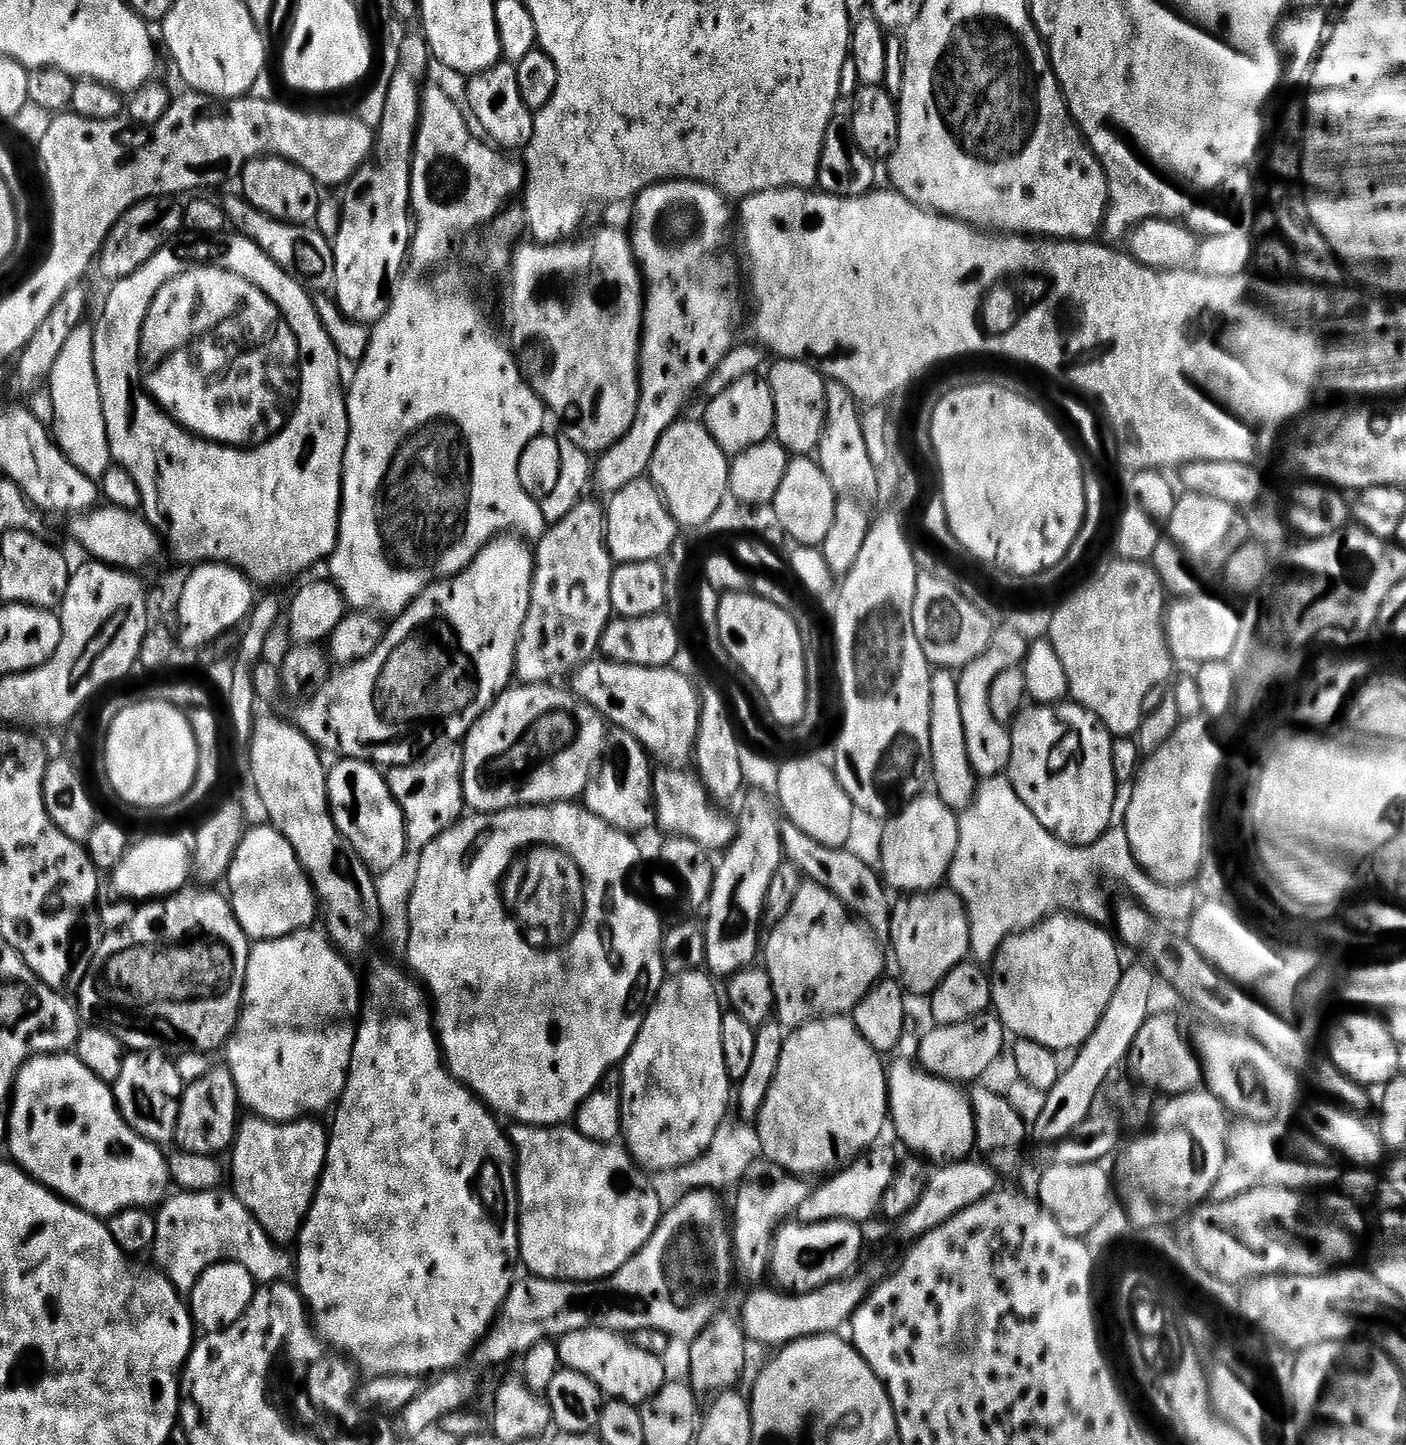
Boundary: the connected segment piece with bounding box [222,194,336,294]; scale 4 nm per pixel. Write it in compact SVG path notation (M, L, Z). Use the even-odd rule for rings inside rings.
M243 195L228 196L222 200L224 215L237 233L243 234L254 241L266 255L284 272L296 277L301 284L317 293L324 294L335 289L334 250L332 240L319 231L316 226L307 224L288 224L284 220L275 220L273 216L259 212L248 203Z

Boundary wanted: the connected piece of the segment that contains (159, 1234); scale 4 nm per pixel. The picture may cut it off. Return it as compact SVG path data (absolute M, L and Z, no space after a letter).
M219 1188L214 1191L181 1191L175 1194L159 1207L155 1215L152 1255L155 1265L167 1274L172 1285L182 1294L191 1293L198 1278L214 1264L231 1262L245 1266L262 1286L277 1283L285 1279L287 1273L291 1273L293 1255L287 1249L280 1249L269 1238L264 1227L234 1192Z

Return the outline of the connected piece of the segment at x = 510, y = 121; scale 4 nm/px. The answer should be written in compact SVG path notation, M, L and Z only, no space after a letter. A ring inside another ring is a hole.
M501 62L495 64L492 68L488 68L484 72L479 72L478 75L471 77L467 81L468 84L468 108L467 111L472 111L471 119L477 120L480 123L479 131L483 133L485 137L497 149L500 150L512 150L508 148L520 148L519 150L527 149L530 138L534 134L534 122L532 121L533 112L528 109L526 102L522 102L522 94L518 91L518 74L515 67L511 63Z

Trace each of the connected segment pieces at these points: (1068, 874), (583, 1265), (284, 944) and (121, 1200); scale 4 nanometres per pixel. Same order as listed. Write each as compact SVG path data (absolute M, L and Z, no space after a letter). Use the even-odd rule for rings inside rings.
M1004 774L984 778L977 783L976 797L970 807L959 813L958 821L958 850L948 871L947 883L964 903L970 922L971 955L977 961L990 962L1006 938L1041 924L1045 916L1071 914L1093 922L1104 922L1107 916L1109 919L1110 904L1108 908L1108 896L1103 892L1104 880L1120 880L1124 876L1128 839L1123 826L1109 828L1107 834L1087 848L1063 844L1043 828L1034 814L1030 814Z
M516 1126L510 1132L510 1139L514 1145L514 1171L516 1173L516 1198L518 1201L518 1223L520 1225L520 1254L519 1263L525 1264L527 1270L533 1276L541 1276L543 1280L577 1280L580 1284L587 1280L604 1280L613 1276L654 1234L662 1215L660 1208L660 1196L656 1188L647 1180L639 1164L632 1158L627 1147L615 1144L599 1144L590 1138L586 1138L581 1132L577 1132L572 1126L553 1126L551 1128L533 1128L531 1126Z
M316 931L295 932L277 940L257 940L251 945L246 966L246 978L244 979L244 1005L240 1007L240 1017L236 1023L236 1029L228 1037L226 1045L226 1053L228 1052L226 1067L234 1078L239 1103L243 1107L245 1104L250 1108L255 1117L261 1120L274 1120L276 1124L290 1124L293 1120L312 1118L320 1114L316 1112L324 1112L328 1107L329 1111L339 1101L348 1081L352 1051L356 1041L356 1025L362 1007L362 980L361 977L356 977L355 970L347 964L349 961L337 951L331 939L323 931L321 931L322 933Z
M57 1054L54 1056L36 1056L32 1060L27 1060L22 1066L22 1070L16 1076L16 1087L12 1090L12 1098L10 1101L10 1111L8 1114L8 1138L6 1147L12 1151L11 1159L15 1161L19 1167L23 1168L32 1179L45 1188L52 1189L57 1196L67 1200L69 1204L75 1204L77 1208L81 1208L83 1212L89 1212L91 1216L99 1216L107 1218L118 1214L127 1208L147 1208L151 1209L159 1205L161 1201L169 1195L170 1177L168 1174L168 1156L165 1155L157 1145L151 1144L146 1138L142 1138L133 1130L120 1113L120 1107L116 1104L116 1098L113 1089L104 1081L99 1080L94 1073L74 1054Z

